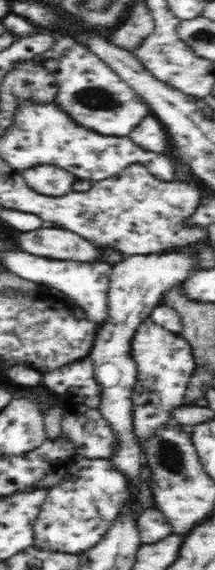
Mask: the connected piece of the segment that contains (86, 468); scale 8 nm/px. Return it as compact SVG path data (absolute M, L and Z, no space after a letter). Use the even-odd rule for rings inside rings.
M82 458L73 463L65 479L54 488L50 488L41 505L38 519L34 524L34 546L50 551L66 551L78 554L92 549L106 535L110 525L114 525L122 507L130 499L131 480L120 472L112 460Z

